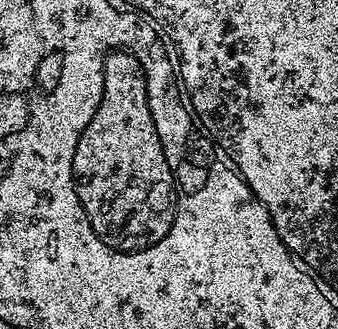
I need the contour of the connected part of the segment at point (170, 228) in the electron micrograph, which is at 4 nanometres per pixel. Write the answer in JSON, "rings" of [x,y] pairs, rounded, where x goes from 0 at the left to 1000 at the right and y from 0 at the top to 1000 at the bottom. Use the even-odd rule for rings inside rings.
{"rings":[[[331,146],[308,170],[305,295],[287,322],[287,347],[275,347],[228,432],[216,517],[228,602],[251,638],[257,672],[311,748],[343,754],[358,772],[429,772],[447,766],[447,754],[470,754],[470,742],[518,705],[518,669],[530,669],[530,632],[541,632],[541,547],[530,547],[530,511],[506,498],[506,462],[494,462],[482,401],[470,401],[470,365],[459,365],[435,195],[423,195],[399,155]]]}

